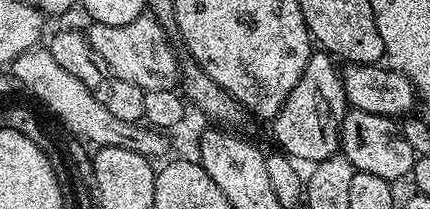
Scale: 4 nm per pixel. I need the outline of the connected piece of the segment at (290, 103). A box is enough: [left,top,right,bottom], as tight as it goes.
[272,50,348,162]

